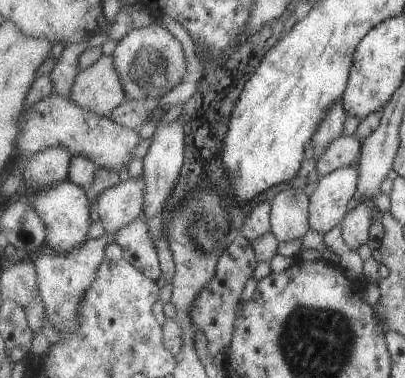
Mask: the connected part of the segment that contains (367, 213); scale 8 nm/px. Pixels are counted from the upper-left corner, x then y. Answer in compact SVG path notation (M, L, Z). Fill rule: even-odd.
M359 203L348 211L341 222L343 241L354 251L368 244L370 228L373 224L374 210L367 203Z

